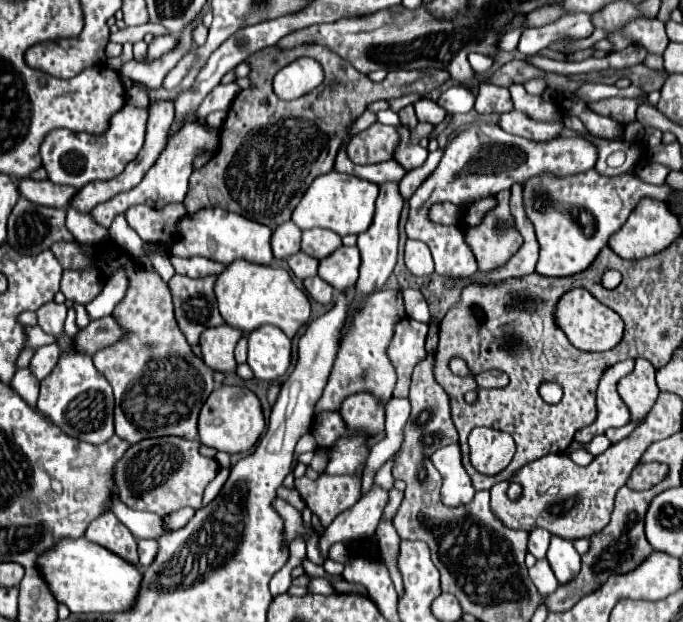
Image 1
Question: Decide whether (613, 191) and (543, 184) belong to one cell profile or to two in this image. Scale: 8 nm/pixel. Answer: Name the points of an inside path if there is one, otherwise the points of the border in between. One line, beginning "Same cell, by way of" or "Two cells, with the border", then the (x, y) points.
Same cell, by way of (589, 195), (576, 201)

